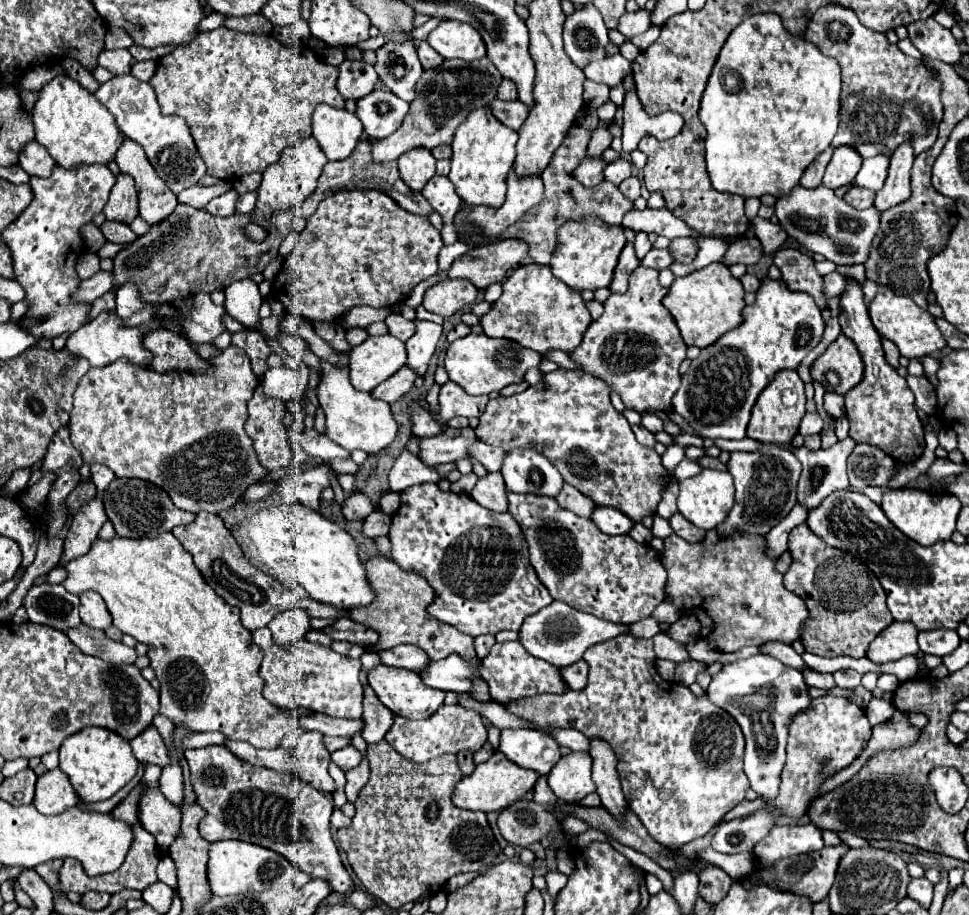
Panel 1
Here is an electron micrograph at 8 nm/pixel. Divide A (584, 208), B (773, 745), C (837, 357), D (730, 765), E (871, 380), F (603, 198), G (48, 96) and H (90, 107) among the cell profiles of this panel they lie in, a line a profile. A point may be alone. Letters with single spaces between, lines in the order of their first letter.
A F
B
C
D
E
G H

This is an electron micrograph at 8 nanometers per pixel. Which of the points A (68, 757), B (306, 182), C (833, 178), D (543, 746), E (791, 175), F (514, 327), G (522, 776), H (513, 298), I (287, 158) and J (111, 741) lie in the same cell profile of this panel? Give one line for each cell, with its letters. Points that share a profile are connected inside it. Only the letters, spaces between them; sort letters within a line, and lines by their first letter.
A J
B I
C
D
E
F H
G

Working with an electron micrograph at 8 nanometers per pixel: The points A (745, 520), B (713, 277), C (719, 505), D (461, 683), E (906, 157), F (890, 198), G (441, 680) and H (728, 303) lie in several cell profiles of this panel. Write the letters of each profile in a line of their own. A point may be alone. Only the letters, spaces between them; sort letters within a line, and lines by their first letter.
A
B H
C
D G
E F

